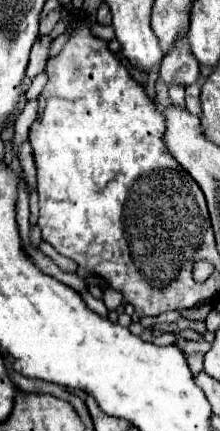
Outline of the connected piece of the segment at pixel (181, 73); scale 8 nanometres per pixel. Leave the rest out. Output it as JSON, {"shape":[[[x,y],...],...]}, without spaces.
{"shape":[[[182,36],[174,50],[164,56],[162,60],[162,80],[166,84],[176,84],[176,86],[190,86],[198,80],[200,70],[198,70],[198,60],[190,54],[188,38]]]}

